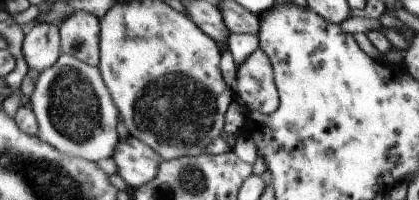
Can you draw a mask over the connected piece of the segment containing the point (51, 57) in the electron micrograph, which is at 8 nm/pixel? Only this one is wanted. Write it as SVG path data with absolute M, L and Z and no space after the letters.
M37 23L25 37L22 53L30 69L40 72L56 65L63 55L59 27Z

